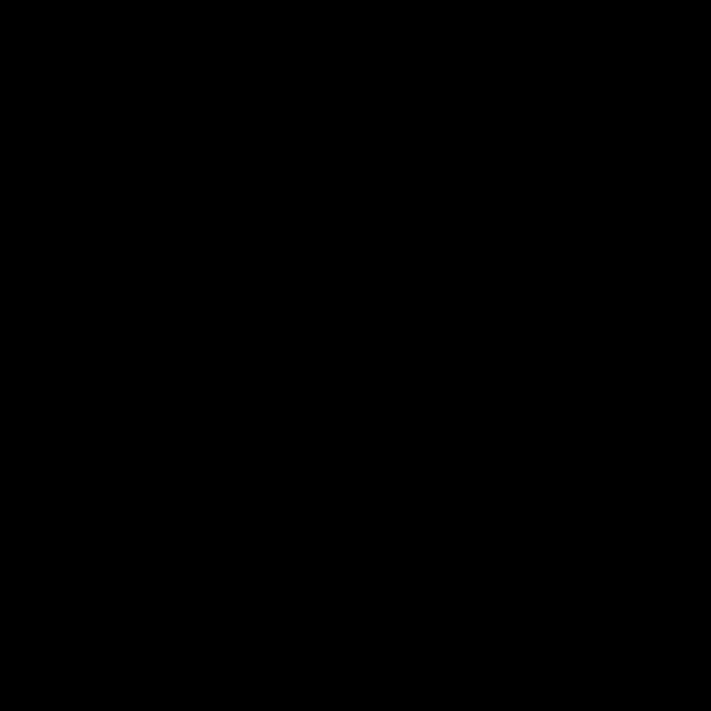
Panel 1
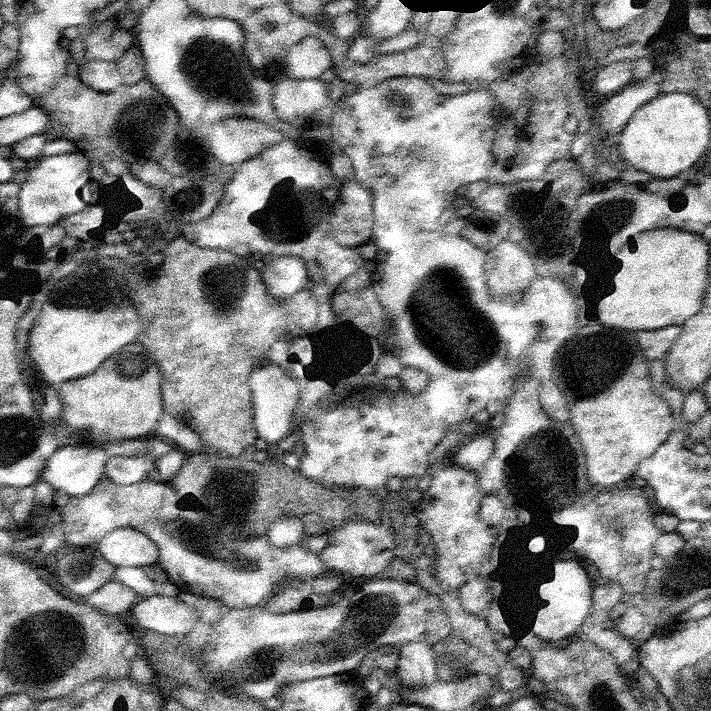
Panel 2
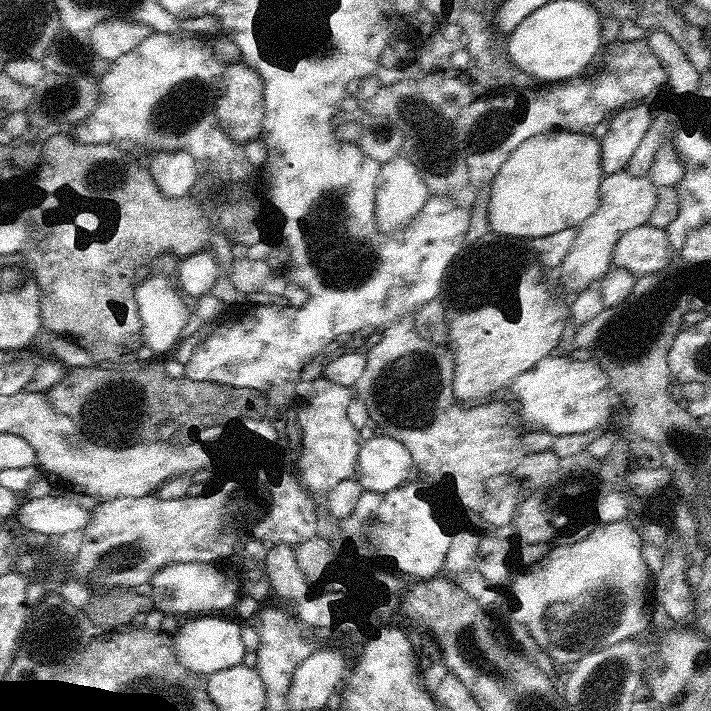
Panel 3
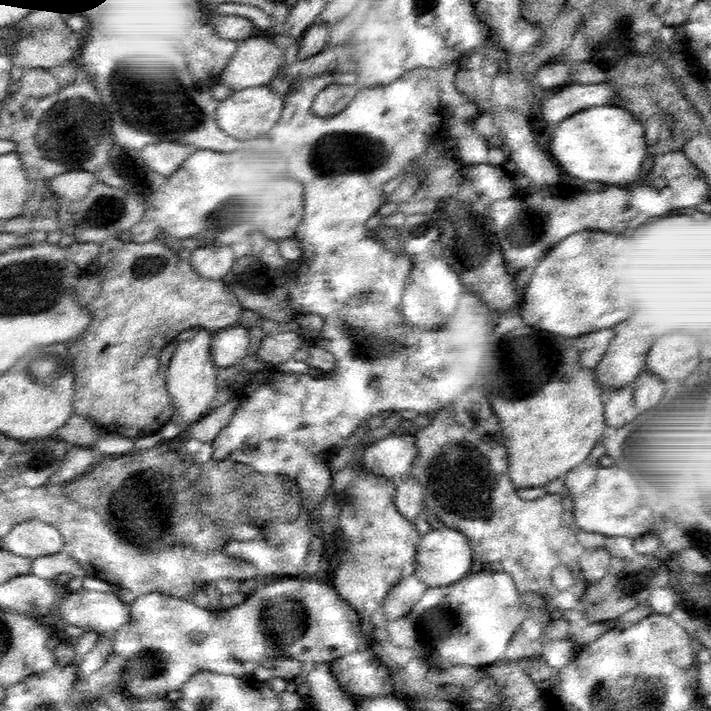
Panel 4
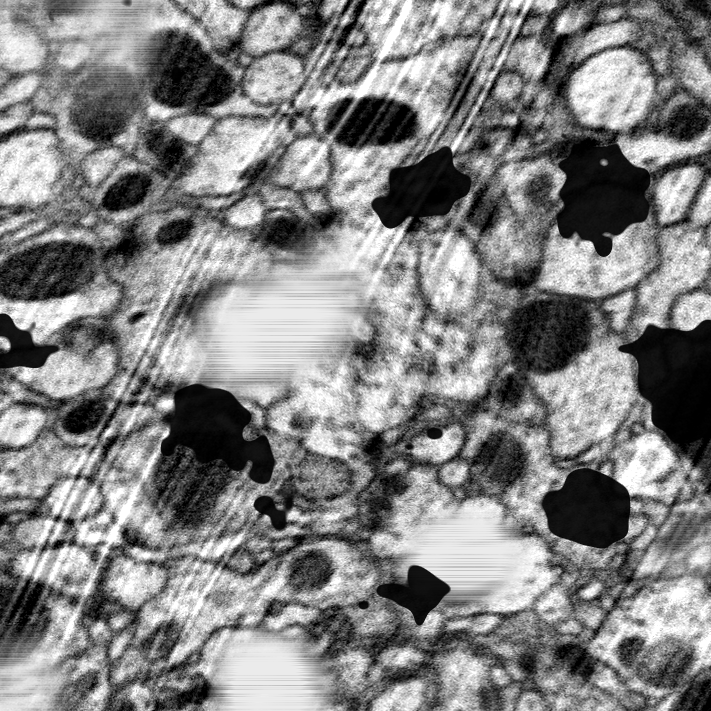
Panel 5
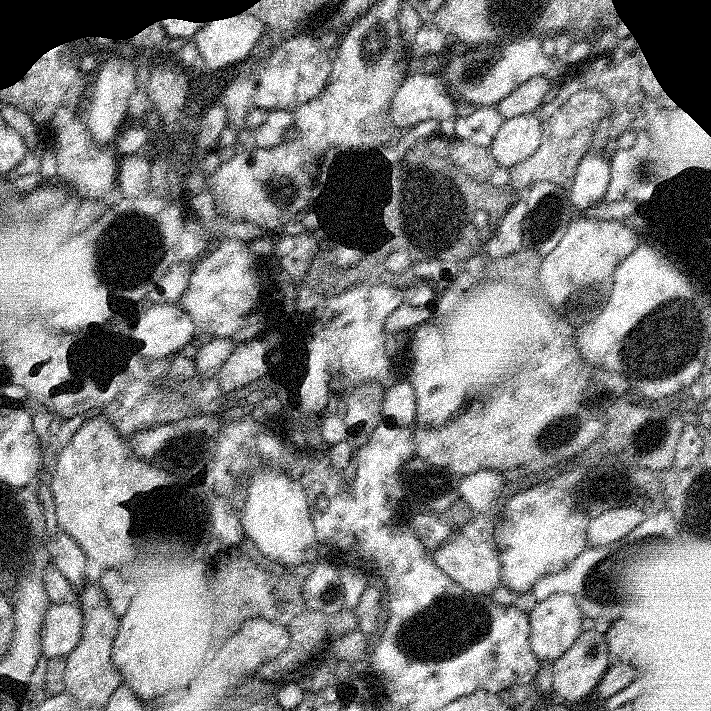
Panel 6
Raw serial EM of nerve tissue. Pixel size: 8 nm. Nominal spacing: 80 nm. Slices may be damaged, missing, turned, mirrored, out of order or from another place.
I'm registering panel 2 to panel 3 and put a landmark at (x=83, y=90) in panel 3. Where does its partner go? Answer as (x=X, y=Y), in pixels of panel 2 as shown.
(x=203, y=197)

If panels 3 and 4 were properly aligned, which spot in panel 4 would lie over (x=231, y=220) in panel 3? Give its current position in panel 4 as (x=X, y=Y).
(x=262, y=298)

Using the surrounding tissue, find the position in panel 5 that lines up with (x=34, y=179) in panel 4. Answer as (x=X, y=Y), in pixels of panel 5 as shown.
(x=64, y=156)

